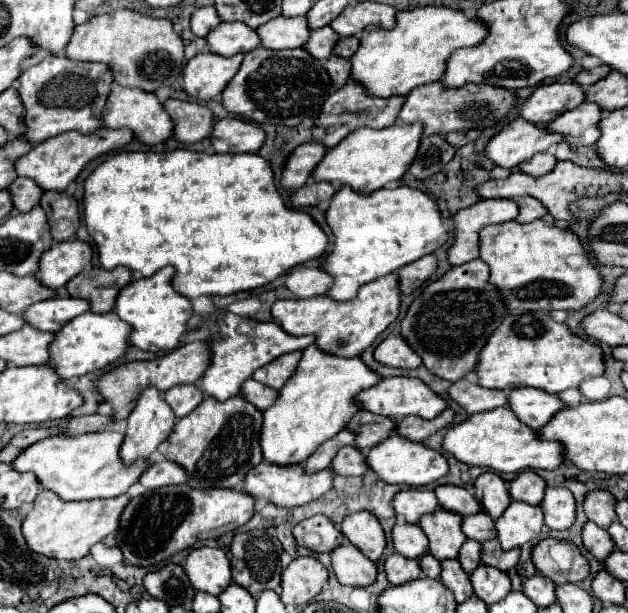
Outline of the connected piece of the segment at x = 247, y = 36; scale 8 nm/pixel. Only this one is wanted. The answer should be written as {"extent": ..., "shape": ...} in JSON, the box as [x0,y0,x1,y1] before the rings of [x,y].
{"extent":[207,24,259,56],"shape":[[[219,24],[207,34],[209,52],[221,56],[233,56],[237,52],[251,52],[259,46],[259,36],[247,24]]]}

